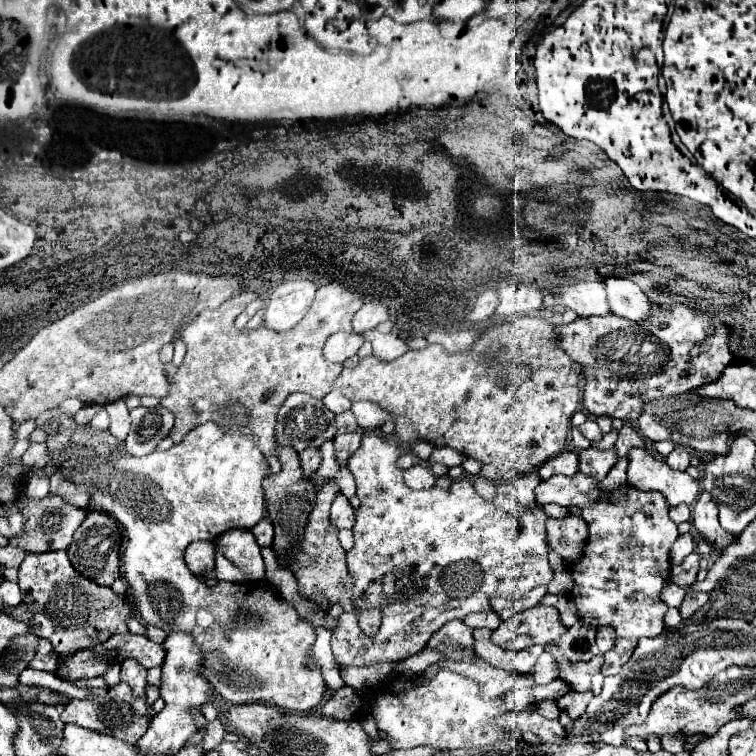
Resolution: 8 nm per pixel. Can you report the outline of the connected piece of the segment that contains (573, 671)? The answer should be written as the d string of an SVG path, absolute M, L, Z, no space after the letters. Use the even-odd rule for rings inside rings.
M598 654L596 658L592 658L590 662L584 664L570 664L564 658L560 658L560 678L572 684L572 690L580 692L580 690L589 690L591 688L591 678L600 672L600 668L604 663L602 654Z

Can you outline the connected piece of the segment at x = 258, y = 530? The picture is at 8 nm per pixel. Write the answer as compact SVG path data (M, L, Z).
M260 520L254 528L252 528L252 534L254 534L254 538L256 538L256 542L260 544L260 546L270 546L272 544L272 538L274 538L274 528L272 528L272 524L270 524L270 520Z

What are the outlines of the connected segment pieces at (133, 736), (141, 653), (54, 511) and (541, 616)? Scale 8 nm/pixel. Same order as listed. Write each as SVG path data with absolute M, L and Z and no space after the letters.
M120 682L116 686L92 690L92 696L88 700L70 700L60 718L66 724L74 722L78 726L84 726L84 728L90 728L96 732L104 732L108 736L116 736L116 738L124 740L126 744L136 744L140 740L140 736L144 736L144 732L152 720L152 712L148 710L146 696L134 696L132 688L128 688L128 684L124 684L124 682Z
M114 634L110 636L106 642L100 642L96 644L94 648L84 648L84 650L78 650L74 654L58 654L58 662L62 664L54 674L64 680L64 682L76 682L76 680L88 680L88 678L96 678L96 676L104 676L110 666L114 664L122 664L124 660L128 658L136 658L140 660L140 664L144 664L146 668L152 668L152 666L160 666L164 662L164 648L154 644L152 640L148 640L146 636L134 636L134 634Z
M46 496L38 502L32 502L30 506L22 508L22 514L26 518L26 528L20 538L10 540L12 546L18 546L26 552L50 552L50 550L64 550L70 546L74 530L84 522L86 510L80 510L68 502L64 502L60 496Z
M534 606L520 614L514 614L510 620L500 622L492 632L492 642L504 650L524 650L534 644L548 644L558 640L566 628L558 616L556 608Z

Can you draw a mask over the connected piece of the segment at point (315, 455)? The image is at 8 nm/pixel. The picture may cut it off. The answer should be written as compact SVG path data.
M306 448L304 452L298 454L300 464L302 464L302 476L312 476L316 472L316 468L320 466L320 450L316 448Z

